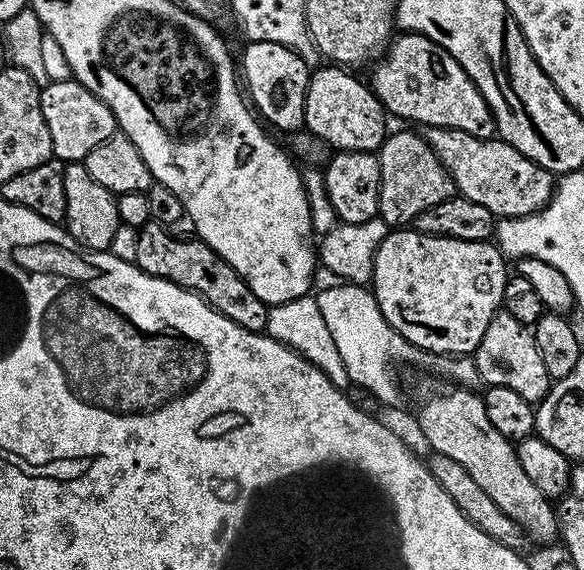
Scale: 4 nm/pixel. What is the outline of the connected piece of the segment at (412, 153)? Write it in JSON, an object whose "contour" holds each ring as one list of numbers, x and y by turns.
{"contour":[[413,128,397,130,388,135,381,149,376,151,379,160,379,208,377,213,389,228,405,228,413,223,419,212,443,204,443,200,454,197,455,187,447,168,429,147,424,133]]}

